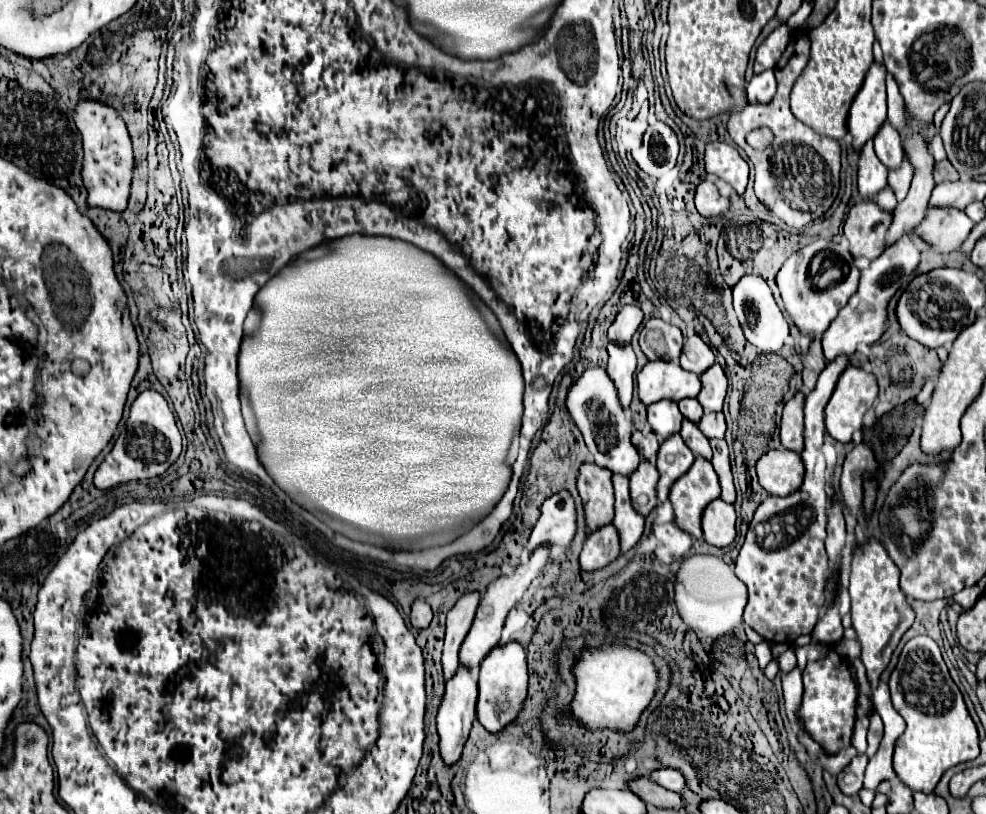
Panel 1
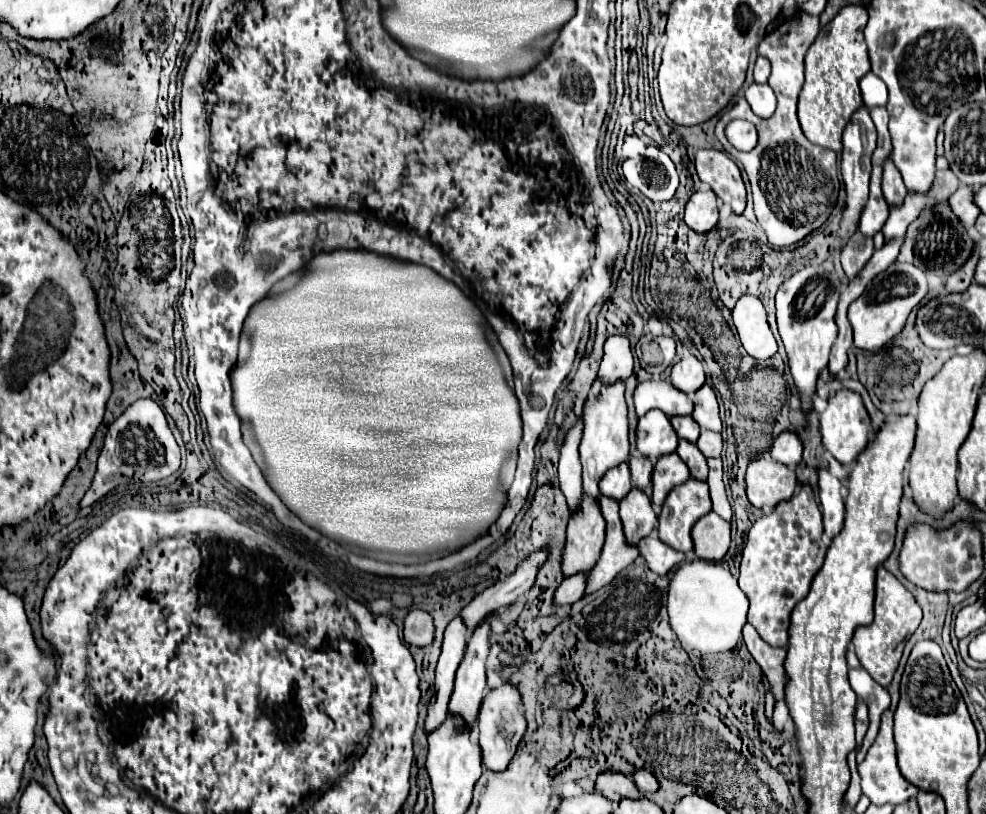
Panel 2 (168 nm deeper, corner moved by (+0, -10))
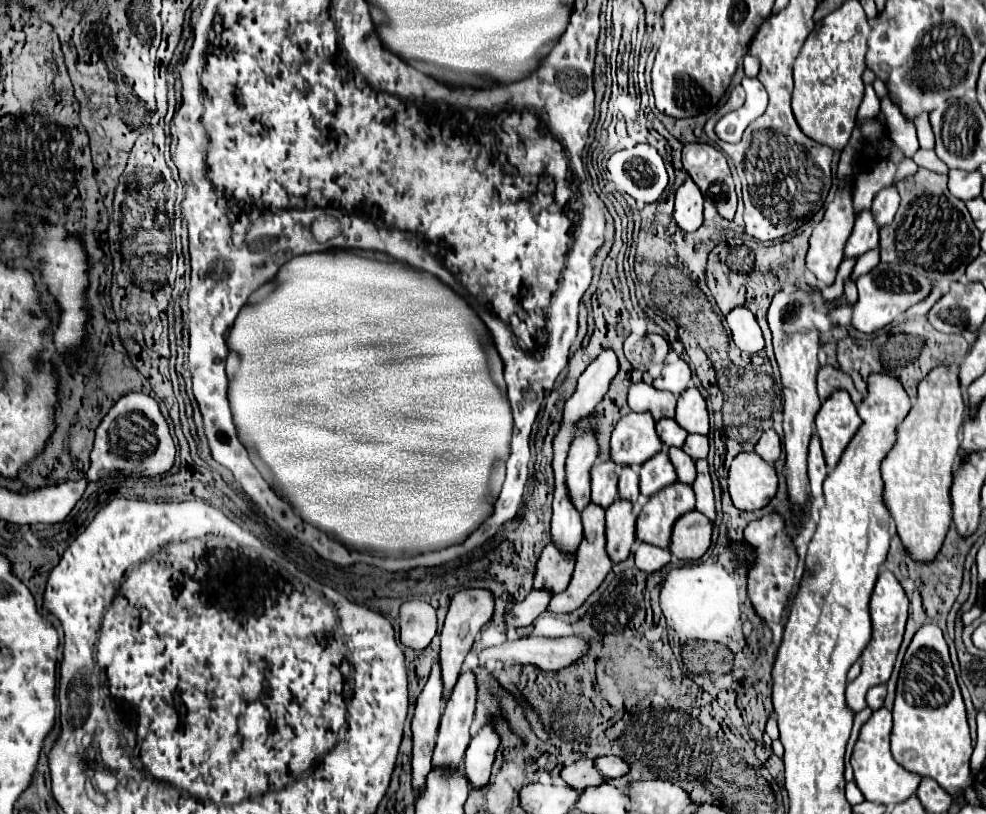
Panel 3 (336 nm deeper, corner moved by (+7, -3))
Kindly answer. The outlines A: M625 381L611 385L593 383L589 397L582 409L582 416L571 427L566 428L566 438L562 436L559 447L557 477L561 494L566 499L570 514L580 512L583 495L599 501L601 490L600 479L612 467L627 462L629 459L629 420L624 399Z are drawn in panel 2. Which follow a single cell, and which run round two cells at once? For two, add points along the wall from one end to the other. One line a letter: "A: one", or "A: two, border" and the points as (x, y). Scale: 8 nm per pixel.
A: two, border (582, 416), (583, 429), (578, 453), (581, 467), (582, 491), (584, 494)

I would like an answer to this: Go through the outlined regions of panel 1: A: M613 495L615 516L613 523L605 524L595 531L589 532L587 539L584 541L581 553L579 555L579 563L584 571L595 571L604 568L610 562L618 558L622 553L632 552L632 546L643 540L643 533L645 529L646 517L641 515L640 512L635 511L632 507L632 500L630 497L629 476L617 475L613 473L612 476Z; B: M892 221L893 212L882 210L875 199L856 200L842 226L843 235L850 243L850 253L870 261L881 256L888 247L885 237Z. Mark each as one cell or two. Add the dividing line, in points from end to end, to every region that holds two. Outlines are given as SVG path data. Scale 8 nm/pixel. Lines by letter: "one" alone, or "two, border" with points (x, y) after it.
A: two, border (613, 523), (619, 534), (621, 553)
B: one

